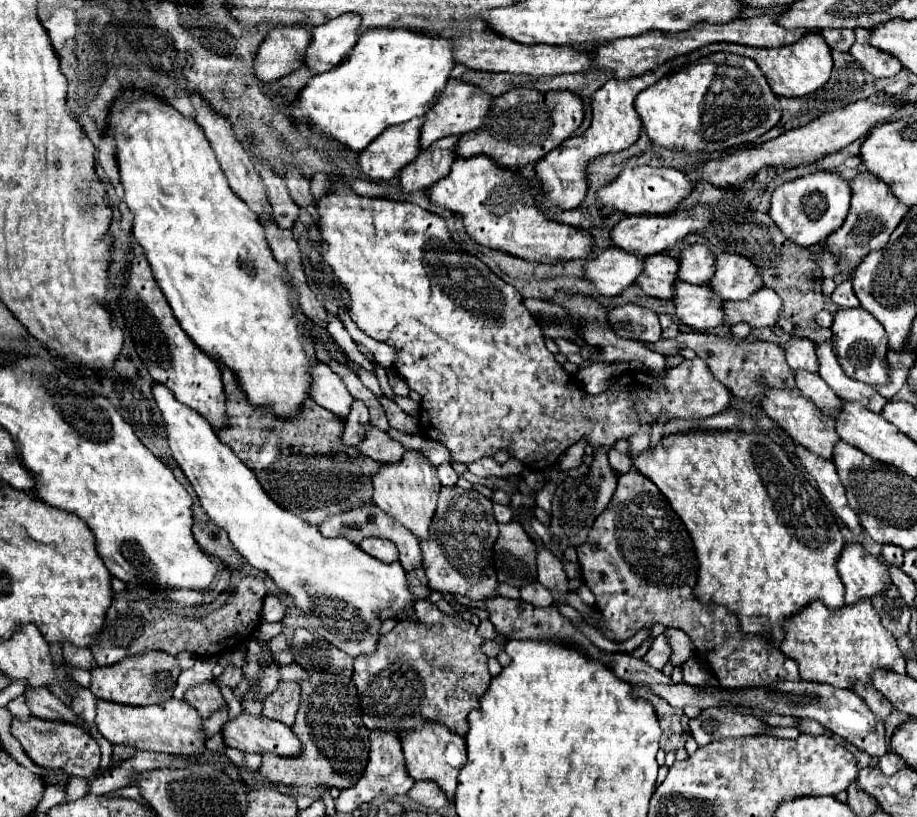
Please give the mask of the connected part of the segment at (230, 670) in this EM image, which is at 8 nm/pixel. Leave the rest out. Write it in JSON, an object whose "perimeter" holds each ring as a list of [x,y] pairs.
{"perimeter":[[[228,665],[228,667],[224,669],[224,673],[220,675],[220,681],[222,681],[224,685],[228,685],[230,689],[234,689],[234,687],[242,681],[242,667]]]}

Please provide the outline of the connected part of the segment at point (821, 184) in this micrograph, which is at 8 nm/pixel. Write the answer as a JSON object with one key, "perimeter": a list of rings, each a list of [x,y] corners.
{"perimeter":[[[816,171],[776,187],[772,193],[770,217],[790,241],[802,247],[810,247],[834,233],[844,223],[850,209],[850,197],[850,183],[840,173]]]}

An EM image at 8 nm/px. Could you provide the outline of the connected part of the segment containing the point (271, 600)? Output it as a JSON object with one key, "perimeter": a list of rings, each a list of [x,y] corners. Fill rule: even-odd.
{"perimeter":[[[268,595],[264,599],[264,607],[262,607],[262,619],[272,623],[272,621],[282,621],[286,617],[288,605],[278,597],[278,595]]]}

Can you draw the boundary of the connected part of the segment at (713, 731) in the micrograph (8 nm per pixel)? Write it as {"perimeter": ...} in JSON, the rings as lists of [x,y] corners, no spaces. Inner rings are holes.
{"perimeter":[[[710,707],[700,713],[700,717],[690,721],[690,733],[700,747],[726,739],[726,737],[744,737],[744,735],[764,735],[772,727],[758,719],[752,713],[734,711],[734,709],[718,709]]]}

